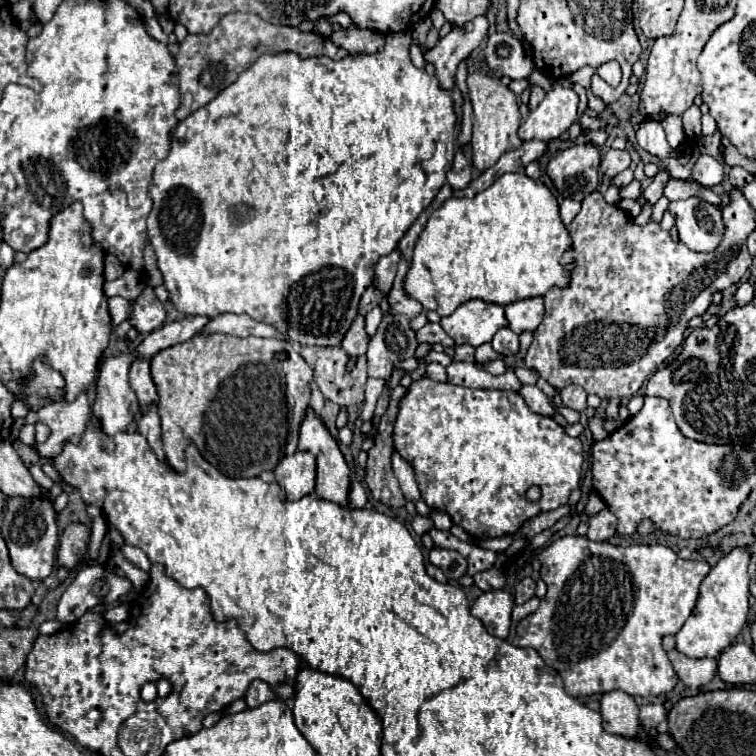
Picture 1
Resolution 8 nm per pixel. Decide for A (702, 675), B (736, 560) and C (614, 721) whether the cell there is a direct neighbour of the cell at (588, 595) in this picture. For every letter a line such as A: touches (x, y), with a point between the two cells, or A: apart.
A: touches (672, 665)
B: touches (695, 601)
C: touches (621, 690)

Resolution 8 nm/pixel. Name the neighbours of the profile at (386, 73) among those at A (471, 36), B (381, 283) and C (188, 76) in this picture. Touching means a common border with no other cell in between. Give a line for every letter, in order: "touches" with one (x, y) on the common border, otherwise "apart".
A: touches (440, 84)
B: touches (378, 260)
C: touches (253, 63)

